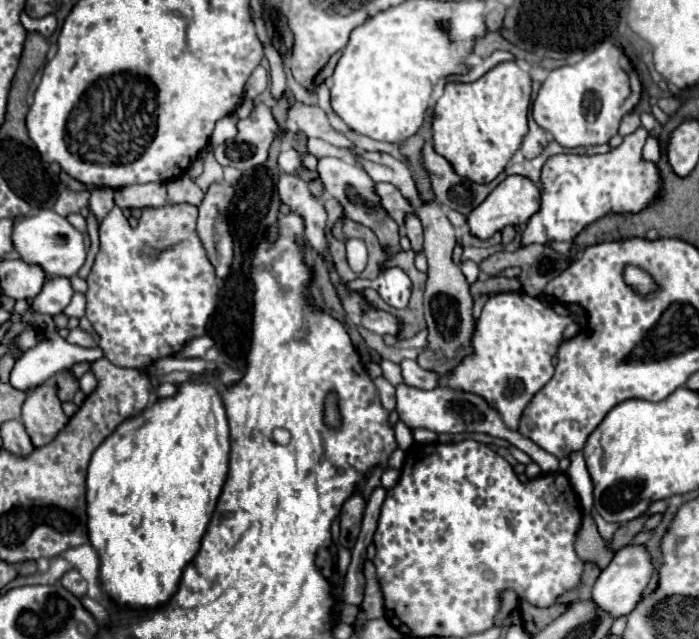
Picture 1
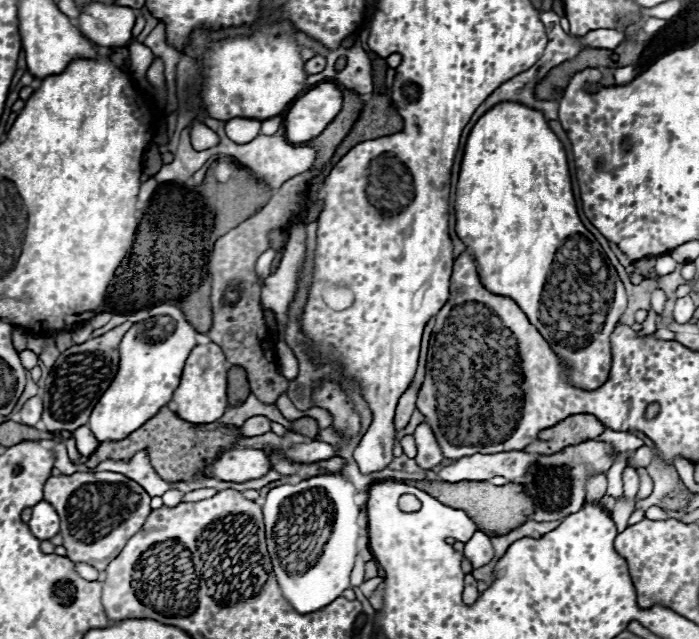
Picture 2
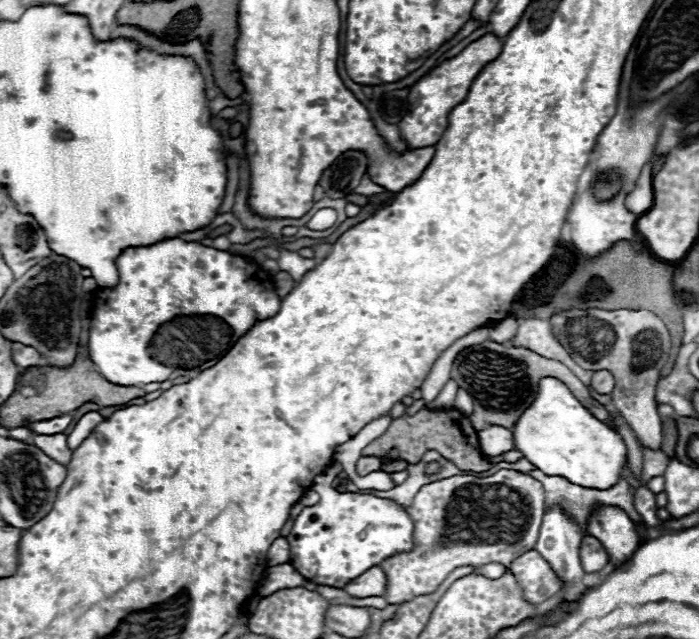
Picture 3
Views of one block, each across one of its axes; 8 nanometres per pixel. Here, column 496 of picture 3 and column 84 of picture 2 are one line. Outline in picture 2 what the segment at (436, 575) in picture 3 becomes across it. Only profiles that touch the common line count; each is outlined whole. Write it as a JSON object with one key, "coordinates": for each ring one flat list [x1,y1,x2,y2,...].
{"coordinates":[[116,472,50,476,44,486,44,500,50,502,60,516,60,534,64,538,66,556,72,562,86,562,100,572,106,570,124,544,142,528,152,510,150,496,144,488]]}

